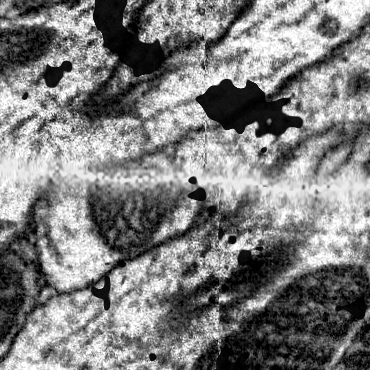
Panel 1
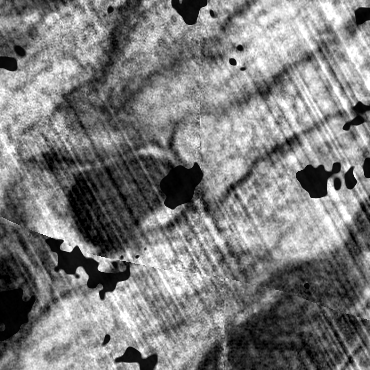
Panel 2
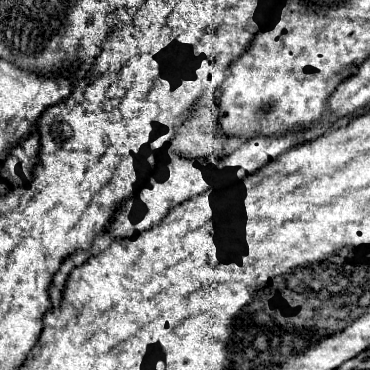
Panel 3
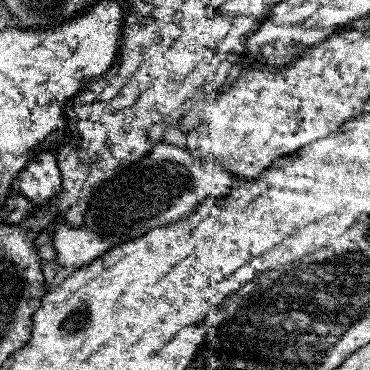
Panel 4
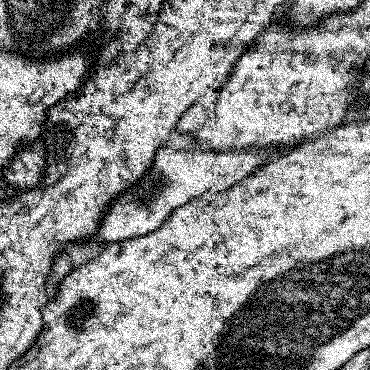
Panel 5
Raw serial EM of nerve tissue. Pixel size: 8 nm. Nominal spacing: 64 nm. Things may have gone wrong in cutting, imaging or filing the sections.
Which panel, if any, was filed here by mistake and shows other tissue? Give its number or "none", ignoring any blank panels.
none

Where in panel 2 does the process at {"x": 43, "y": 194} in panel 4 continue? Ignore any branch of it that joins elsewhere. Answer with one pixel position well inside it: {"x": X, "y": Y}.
{"x": 72, "y": 212}

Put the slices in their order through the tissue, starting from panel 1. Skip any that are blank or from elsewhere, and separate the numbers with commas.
1, 2, 4, 5, 3

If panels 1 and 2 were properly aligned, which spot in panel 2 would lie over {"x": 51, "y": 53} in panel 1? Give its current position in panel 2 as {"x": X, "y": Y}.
{"x": 46, "y": 50}

